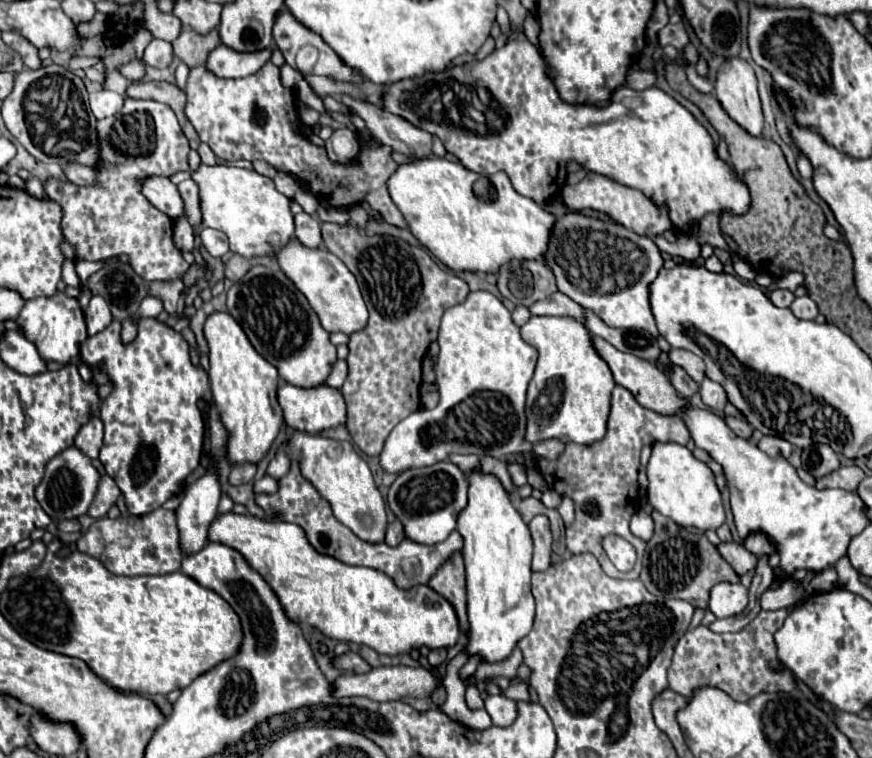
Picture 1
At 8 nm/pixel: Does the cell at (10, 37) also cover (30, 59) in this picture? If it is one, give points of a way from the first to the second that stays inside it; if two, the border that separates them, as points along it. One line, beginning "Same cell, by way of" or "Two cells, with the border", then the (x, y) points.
Same cell, by way of (32, 55)

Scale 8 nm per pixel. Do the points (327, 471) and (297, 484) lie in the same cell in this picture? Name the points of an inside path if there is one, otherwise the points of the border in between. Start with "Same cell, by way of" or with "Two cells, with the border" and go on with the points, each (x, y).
Two cells, with the border (292, 459), (299, 460), (301, 473), (319, 491), (321, 497), (329, 502), (333, 515), (343, 525), (351, 529), (359, 539), (366, 541)

